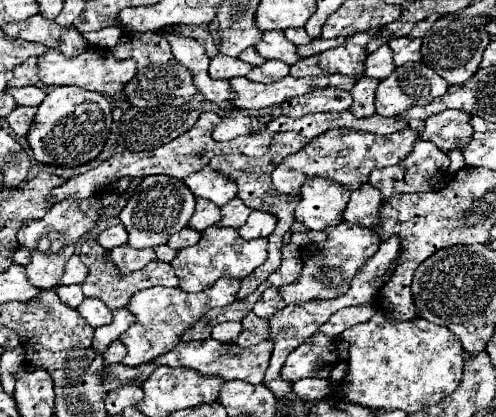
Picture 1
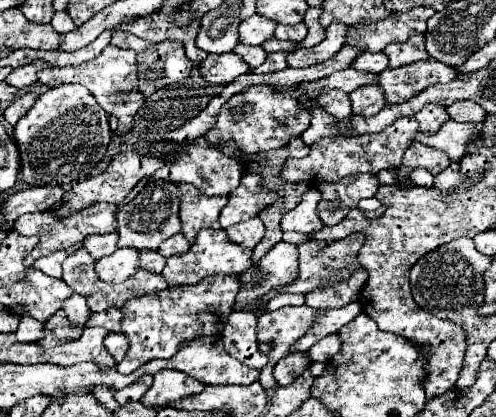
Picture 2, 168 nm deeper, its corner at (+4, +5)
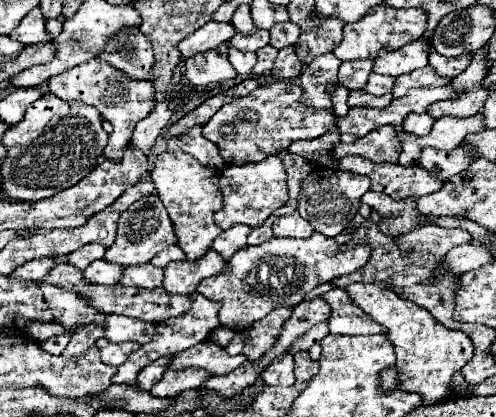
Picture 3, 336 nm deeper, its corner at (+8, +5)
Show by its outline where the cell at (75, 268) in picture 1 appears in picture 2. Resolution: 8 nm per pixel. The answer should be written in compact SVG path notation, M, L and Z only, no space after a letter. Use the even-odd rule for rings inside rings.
M66 250L54 252L54 254L46 256L46 258L36 260L36 262L34 262L34 268L42 270L44 274L48 274L48 276L52 276L52 278L62 278L62 262L66 260L66 256L68 256Z

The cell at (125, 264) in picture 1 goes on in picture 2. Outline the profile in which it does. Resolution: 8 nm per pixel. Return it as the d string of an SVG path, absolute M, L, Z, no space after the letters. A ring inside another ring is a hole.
M118 248L112 256L104 256L96 262L96 274L104 282L124 282L136 270L140 270L140 252L130 248Z

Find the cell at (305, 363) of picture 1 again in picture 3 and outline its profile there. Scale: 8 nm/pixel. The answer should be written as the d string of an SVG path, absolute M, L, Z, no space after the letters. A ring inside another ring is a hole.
M284 354L270 362L270 366L262 372L262 380L266 386L292 386L294 378L294 360L292 354Z

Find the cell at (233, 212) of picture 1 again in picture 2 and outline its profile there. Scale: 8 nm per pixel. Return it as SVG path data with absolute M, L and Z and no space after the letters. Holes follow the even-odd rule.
M258 174L242 176L240 186L232 194L228 194L228 204L220 212L222 228L228 228L232 224L258 216L260 208L264 208L276 200L276 194L260 188L260 180L262 178Z

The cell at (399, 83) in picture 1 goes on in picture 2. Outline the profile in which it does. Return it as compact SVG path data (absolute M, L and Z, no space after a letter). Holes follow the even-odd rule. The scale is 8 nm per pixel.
M436 60L412 62L400 68L388 68L380 72L380 86L384 90L386 104L400 104L420 94L432 84L452 82L456 78L456 70L448 68Z

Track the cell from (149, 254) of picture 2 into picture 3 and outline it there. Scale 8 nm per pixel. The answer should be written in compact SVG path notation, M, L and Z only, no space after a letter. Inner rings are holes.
M148 262L148 264L126 268L120 284L136 286L136 288L158 288L158 286L162 286L162 276L164 276L164 270L160 270Z

